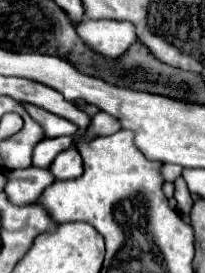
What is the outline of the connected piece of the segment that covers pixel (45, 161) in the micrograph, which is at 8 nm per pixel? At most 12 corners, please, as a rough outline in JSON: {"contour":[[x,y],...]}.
{"contour":[[69,136],[43,138],[33,148],[33,166],[49,168],[71,146]]}

